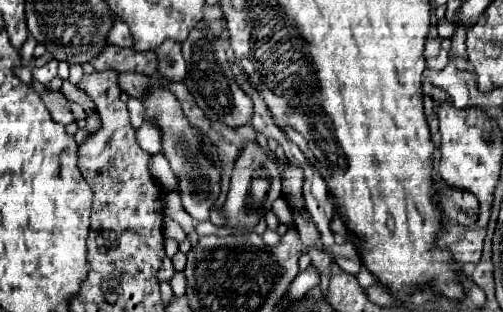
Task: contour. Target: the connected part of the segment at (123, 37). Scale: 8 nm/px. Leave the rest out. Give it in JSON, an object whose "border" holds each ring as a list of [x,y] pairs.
{"border":[[[115,17],[113,29],[111,29],[107,41],[109,41],[111,45],[119,45],[119,47],[131,47],[131,45],[133,45],[131,31],[129,31],[129,27],[127,27],[119,17]]]}

